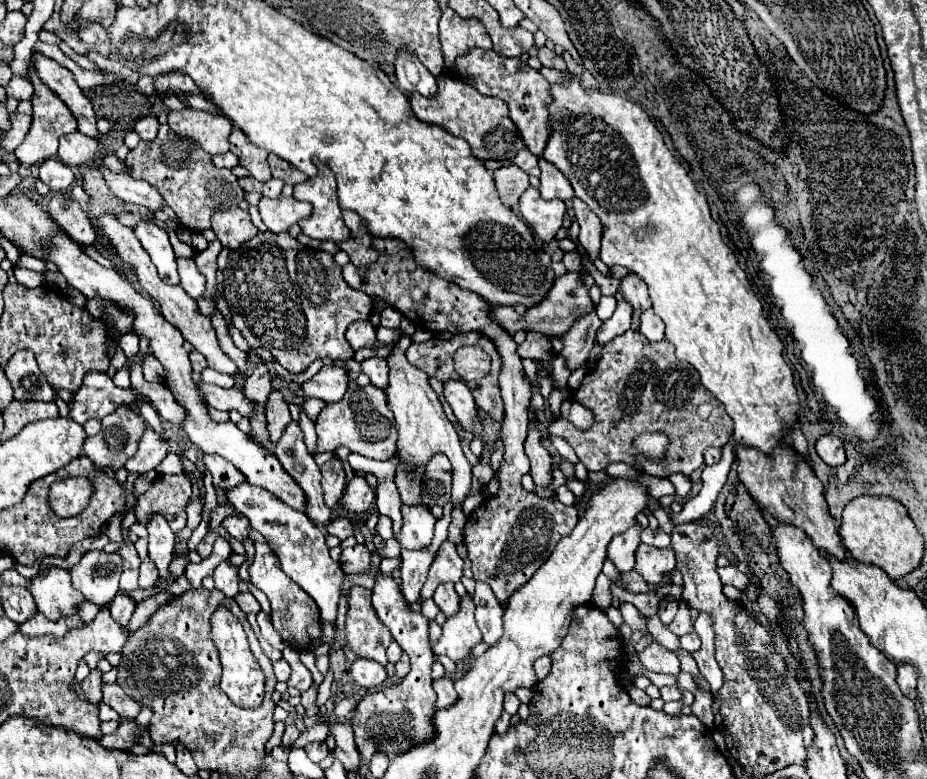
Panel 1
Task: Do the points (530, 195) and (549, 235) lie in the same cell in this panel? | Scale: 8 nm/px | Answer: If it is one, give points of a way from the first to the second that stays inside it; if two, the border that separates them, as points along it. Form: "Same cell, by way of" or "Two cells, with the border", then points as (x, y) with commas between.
Same cell, by way of (531, 214)

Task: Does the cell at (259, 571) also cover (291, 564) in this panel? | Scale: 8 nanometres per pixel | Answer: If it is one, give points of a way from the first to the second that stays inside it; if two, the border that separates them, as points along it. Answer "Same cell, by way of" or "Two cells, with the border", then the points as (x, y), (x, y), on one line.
Two cells, with the border (256, 532), (259, 532), (260, 536), (264, 537), (264, 540), (270, 545), (272, 552), (275, 552), (285, 575), (288, 575), (312, 598)

